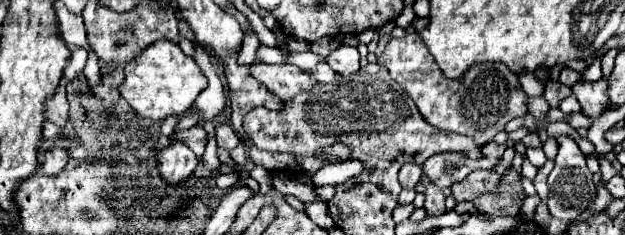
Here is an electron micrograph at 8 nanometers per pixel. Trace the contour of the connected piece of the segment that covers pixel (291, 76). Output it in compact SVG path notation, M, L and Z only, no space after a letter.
M255 63L251 67L251 71L281 101L289 101L289 99L293 99L295 95L299 95L303 91L315 89L315 85L317 85L317 79L307 71L301 71L297 65Z

